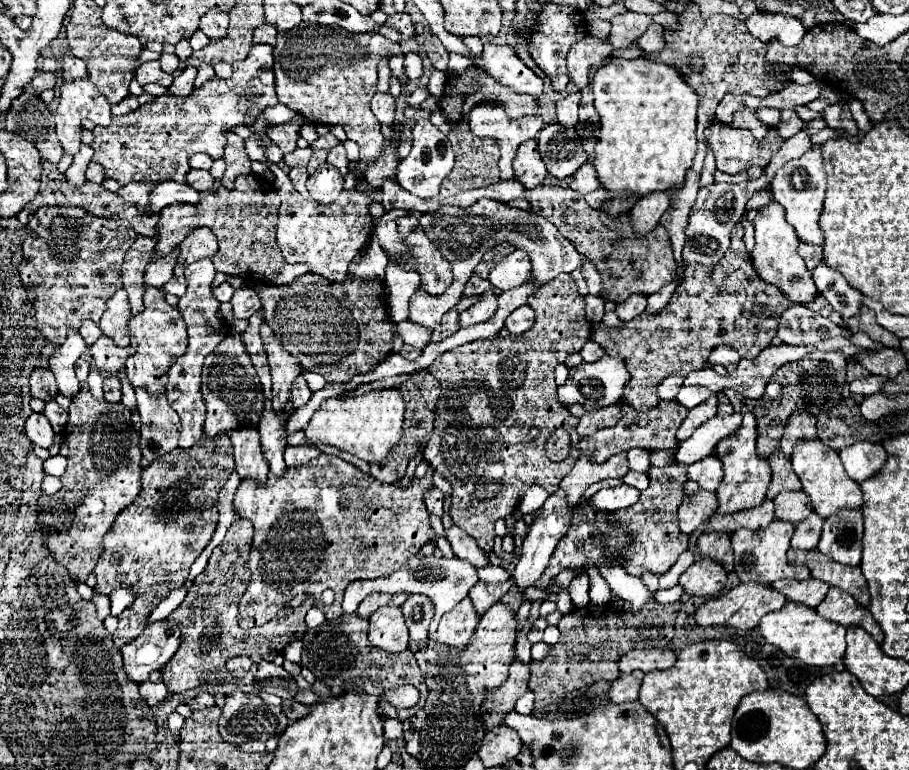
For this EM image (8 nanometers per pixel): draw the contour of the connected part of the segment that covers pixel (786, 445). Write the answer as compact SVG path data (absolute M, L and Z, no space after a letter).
M796 413L788 419L784 435L780 439L780 451L790 459L792 447L800 439L816 439L816 419L808 413Z

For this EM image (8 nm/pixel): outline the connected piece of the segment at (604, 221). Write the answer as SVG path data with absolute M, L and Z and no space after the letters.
M540 185L526 193L530 201L530 209L534 213L544 215L550 223L558 227L558 231L578 249L578 253L586 255L602 275L602 299L612 303L622 303L632 293L652 295L668 285L676 275L676 261L672 257L672 245L668 231L658 223L646 235L638 235L632 229L630 213L622 213L618 217L610 217L602 209L592 209L584 195L572 187L558 185Z

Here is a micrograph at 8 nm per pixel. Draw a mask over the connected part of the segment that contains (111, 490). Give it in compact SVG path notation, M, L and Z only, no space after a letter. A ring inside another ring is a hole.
M82 383L80 393L72 399L68 415L64 437L70 455L68 469L60 477L62 489L54 495L42 493L36 511L44 545L50 549L54 561L62 565L74 581L86 581L102 553L102 537L110 531L116 515L132 505L140 493L142 453L130 411L120 403L94 399L86 383ZM58 515L70 517L60 517L58 523Z

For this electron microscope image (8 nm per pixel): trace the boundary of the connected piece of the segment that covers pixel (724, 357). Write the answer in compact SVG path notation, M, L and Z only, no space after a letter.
M716 347L710 357L708 357L708 365L714 367L714 365L730 365L730 363L738 363L740 361L740 355L736 351L732 351L730 347Z

